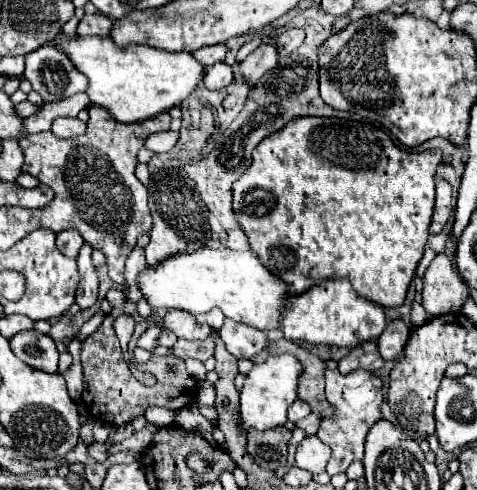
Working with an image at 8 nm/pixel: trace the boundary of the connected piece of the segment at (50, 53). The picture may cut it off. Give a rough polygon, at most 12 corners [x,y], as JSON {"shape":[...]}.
{"shape":[[53,44],[25,56],[23,76],[43,102],[87,90]]}

